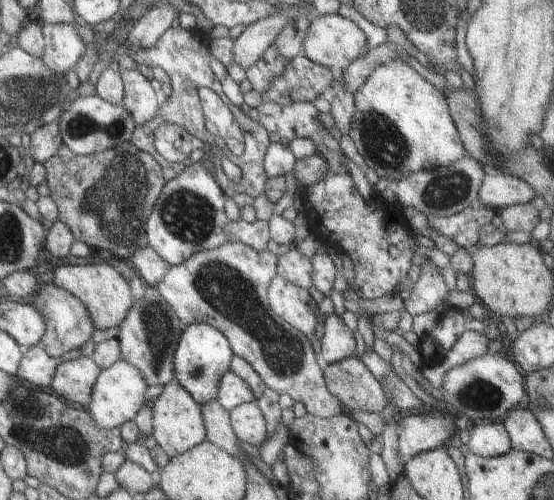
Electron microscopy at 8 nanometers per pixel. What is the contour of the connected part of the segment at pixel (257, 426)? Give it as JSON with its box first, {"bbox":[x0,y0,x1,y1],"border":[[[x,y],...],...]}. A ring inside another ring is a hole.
{"bbox":[228,401,266,446],"border":[[[254,401],[233,407],[228,411],[228,420],[239,441],[259,446],[266,439],[266,423]]]}

